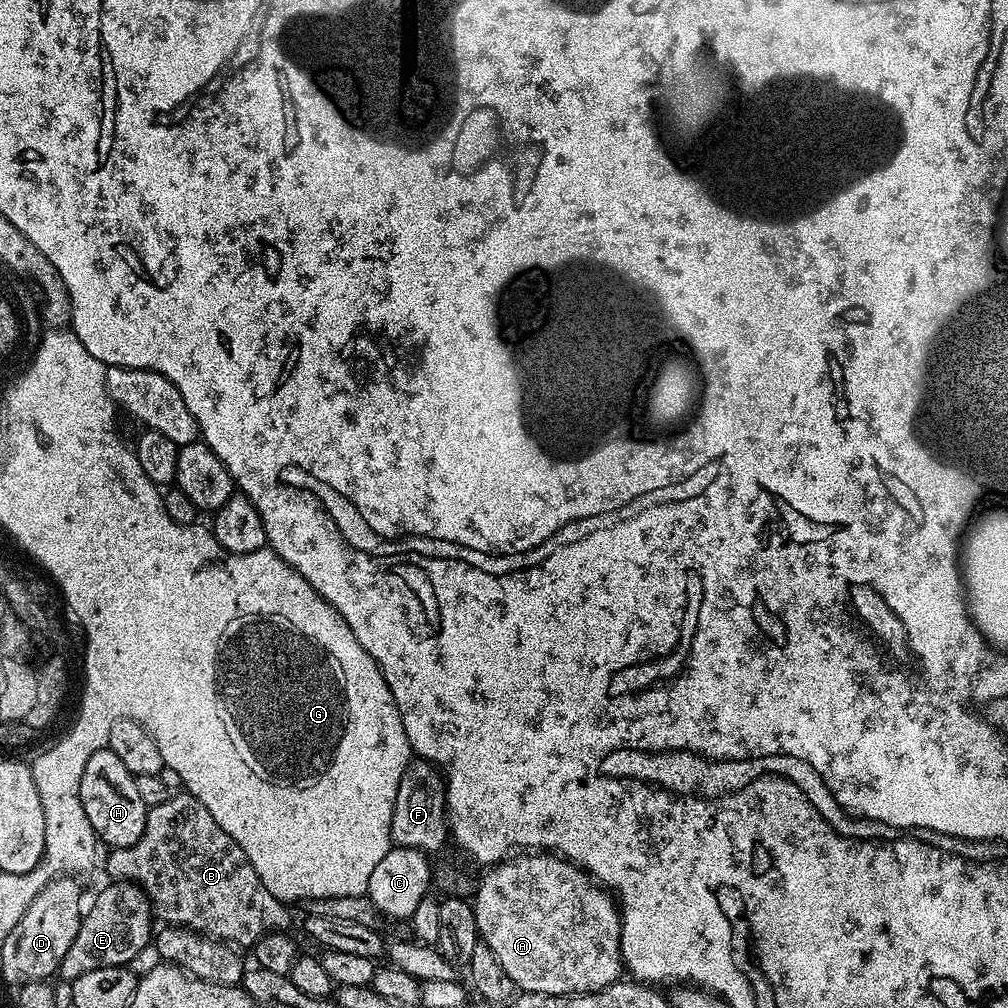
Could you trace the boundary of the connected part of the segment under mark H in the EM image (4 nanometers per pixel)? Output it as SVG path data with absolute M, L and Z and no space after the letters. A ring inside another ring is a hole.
M108 748L90 754L90 762L86 762L86 770L82 770L80 783L82 806L86 810L86 818L90 818L90 826L94 826L97 837L108 843L109 849L134 846L142 832L146 830L148 805L142 802L138 794L136 777Z

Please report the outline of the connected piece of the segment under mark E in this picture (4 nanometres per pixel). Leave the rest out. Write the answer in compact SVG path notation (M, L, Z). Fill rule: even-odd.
M111 881L95 898L90 910L81 919L78 936L60 963L58 974L66 982L77 980L82 974L106 966L131 965L140 950L152 942L154 936L154 906L140 885L132 881Z

